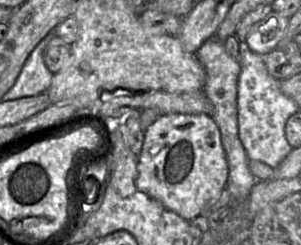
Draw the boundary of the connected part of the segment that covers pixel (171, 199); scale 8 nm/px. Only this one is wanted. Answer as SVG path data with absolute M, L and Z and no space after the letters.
M208 114L161 115L145 131L137 169L138 189L187 221L203 214L218 199L229 177L221 133Z

